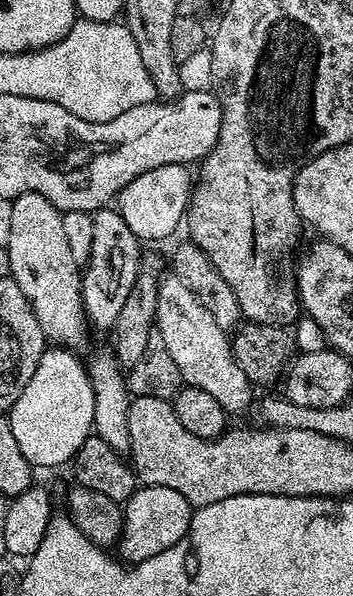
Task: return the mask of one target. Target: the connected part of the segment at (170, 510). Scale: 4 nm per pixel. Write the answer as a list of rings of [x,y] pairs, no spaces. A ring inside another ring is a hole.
[[[164,485],[139,486],[133,497],[124,504],[122,534],[116,543],[116,547],[122,550],[121,558],[133,565],[140,560],[154,557],[156,553],[164,553],[164,549],[176,545],[176,541],[185,537],[194,513],[195,508],[188,497],[184,497],[184,493],[176,489]]]

